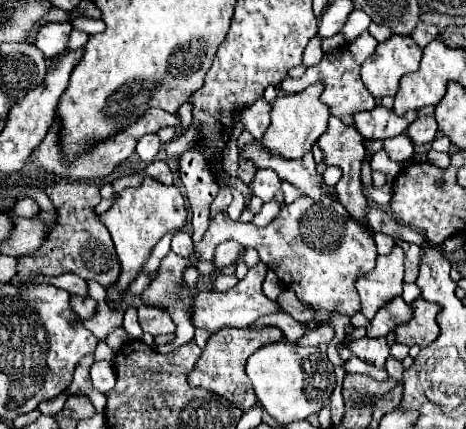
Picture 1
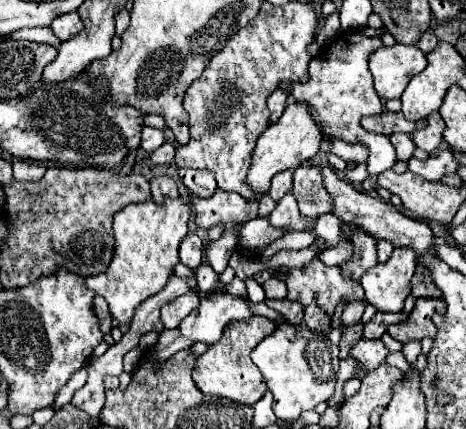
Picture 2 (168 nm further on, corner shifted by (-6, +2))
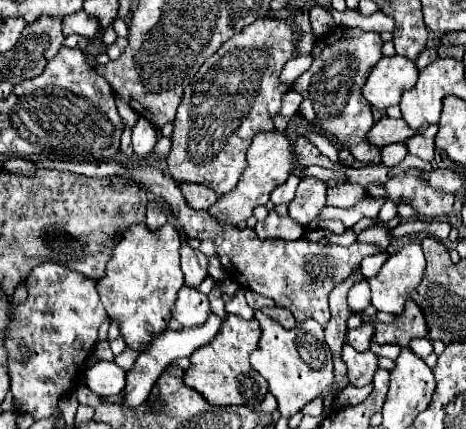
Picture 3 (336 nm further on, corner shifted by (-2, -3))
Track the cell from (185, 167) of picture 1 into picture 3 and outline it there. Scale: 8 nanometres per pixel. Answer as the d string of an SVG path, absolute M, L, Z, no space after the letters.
M188 182L188 184L180 186L180 188L182 188L184 200L194 210L208 210L218 200L216 192L214 190L208 190L208 186L196 186L196 184L190 184Z

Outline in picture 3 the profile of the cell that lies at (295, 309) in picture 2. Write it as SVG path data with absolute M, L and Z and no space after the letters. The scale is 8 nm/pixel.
M274 306L274 308L262 308L262 312L264 312L268 318L272 318L274 322L282 324L284 328L292 328L292 326L296 326L296 320L292 318L292 314L290 314L286 308L278 308L278 306Z

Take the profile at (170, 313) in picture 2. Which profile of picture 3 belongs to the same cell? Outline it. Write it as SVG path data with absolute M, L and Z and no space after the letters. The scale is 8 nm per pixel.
M182 286L180 292L178 292L178 300L174 304L172 316L182 326L202 326L210 316L208 296L194 290L194 288Z

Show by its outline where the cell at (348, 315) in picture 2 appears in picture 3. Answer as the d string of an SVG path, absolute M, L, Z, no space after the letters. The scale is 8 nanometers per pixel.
M366 280L354 284L348 292L348 304L354 312L360 312L364 310L368 304L370 304L370 286Z

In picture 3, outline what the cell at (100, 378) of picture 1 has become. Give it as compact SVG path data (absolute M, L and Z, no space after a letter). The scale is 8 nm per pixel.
M96 362L84 372L84 386L98 396L112 396L124 388L124 370L116 362Z

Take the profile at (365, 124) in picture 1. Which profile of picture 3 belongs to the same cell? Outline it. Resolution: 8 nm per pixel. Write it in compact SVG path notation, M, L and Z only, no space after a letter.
M380 118L372 130L368 132L368 140L370 144L384 148L388 144L396 144L396 142L406 142L408 138L412 138L416 134L416 130L412 130L402 118L394 120L394 118Z

